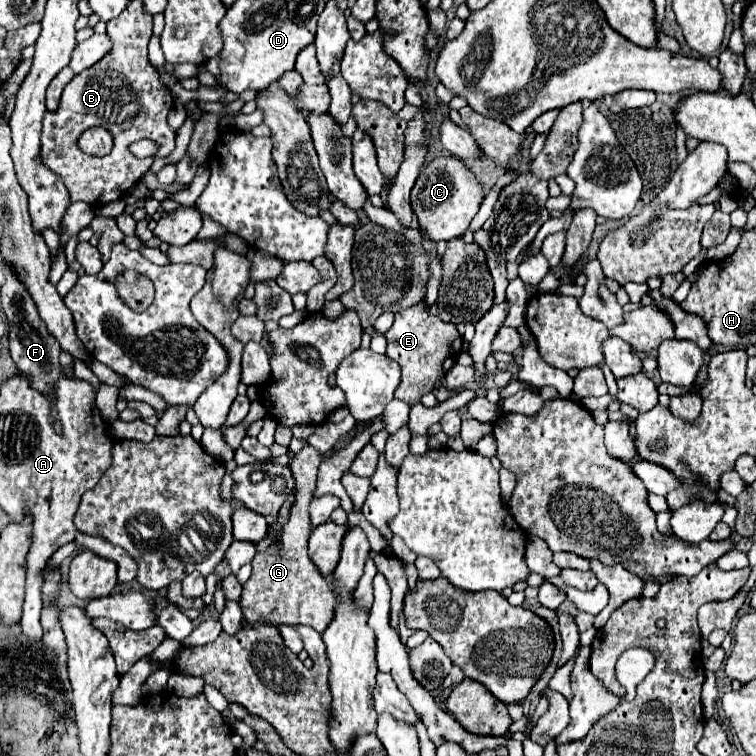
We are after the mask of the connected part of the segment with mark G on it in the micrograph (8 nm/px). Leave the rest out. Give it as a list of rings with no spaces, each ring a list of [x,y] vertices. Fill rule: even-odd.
[[[304,447],[294,455],[290,469],[296,479],[296,503],[290,513],[290,521],[286,529],[282,529],[282,549],[274,549],[274,545],[258,553],[252,561],[252,577],[244,583],[242,591],[242,613],[250,625],[262,623],[278,623],[278,625],[310,625],[318,633],[326,629],[330,617],[334,613],[334,591],[330,587],[330,579],[320,575],[316,565],[310,561],[306,545],[310,537],[310,517],[308,503],[312,501],[314,481],[320,465],[320,451],[314,447]]]

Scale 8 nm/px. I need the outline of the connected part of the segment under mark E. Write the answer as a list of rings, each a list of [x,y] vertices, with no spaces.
[[[422,299],[420,303],[408,309],[400,309],[396,313],[394,325],[384,335],[388,339],[386,355],[402,367],[402,381],[394,393],[394,399],[400,399],[408,403],[410,407],[420,403],[422,395],[432,393],[436,387],[436,381],[446,377],[446,373],[454,367],[464,343],[462,335],[458,333],[454,325],[444,323],[440,317],[430,313],[426,299]]]

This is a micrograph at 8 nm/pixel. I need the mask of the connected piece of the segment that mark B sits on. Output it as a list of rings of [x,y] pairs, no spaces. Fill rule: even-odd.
[[[130,3],[116,19],[108,21],[108,31],[106,33],[112,41],[112,49],[96,65],[92,65],[90,69],[74,75],[74,79],[64,87],[58,109],[56,111],[46,111],[44,121],[42,121],[42,149],[40,149],[40,153],[42,153],[44,165],[62,179],[62,183],[66,185],[72,201],[84,201],[92,207],[102,207],[108,201],[116,201],[116,199],[124,197],[126,191],[132,185],[136,185],[142,179],[142,175],[150,169],[154,157],[136,159],[128,149],[128,145],[132,141],[138,141],[138,139],[156,141],[160,145],[156,157],[164,159],[174,151],[174,139],[176,139],[176,133],[166,123],[168,111],[174,105],[174,95],[170,93],[170,89],[166,85],[162,85],[158,81],[158,73],[150,65],[148,53],[146,53],[146,47],[148,47],[148,41],[150,41],[150,35],[152,35],[152,17],[148,13],[142,13],[142,5]],[[90,127],[104,127],[112,133],[114,149],[112,149],[110,155],[90,157],[90,155],[80,151],[78,139]]]

